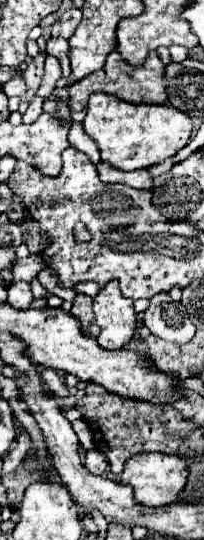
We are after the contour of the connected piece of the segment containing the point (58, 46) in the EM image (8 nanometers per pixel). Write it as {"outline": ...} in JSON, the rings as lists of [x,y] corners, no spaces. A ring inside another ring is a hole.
{"outline":[[[50,38],[46,52],[52,54],[52,56],[56,56],[60,60],[60,64],[62,64],[62,76],[68,78],[70,72],[72,72],[70,70],[70,60],[68,60],[68,52],[70,52],[68,40],[64,40],[64,38]]]}

